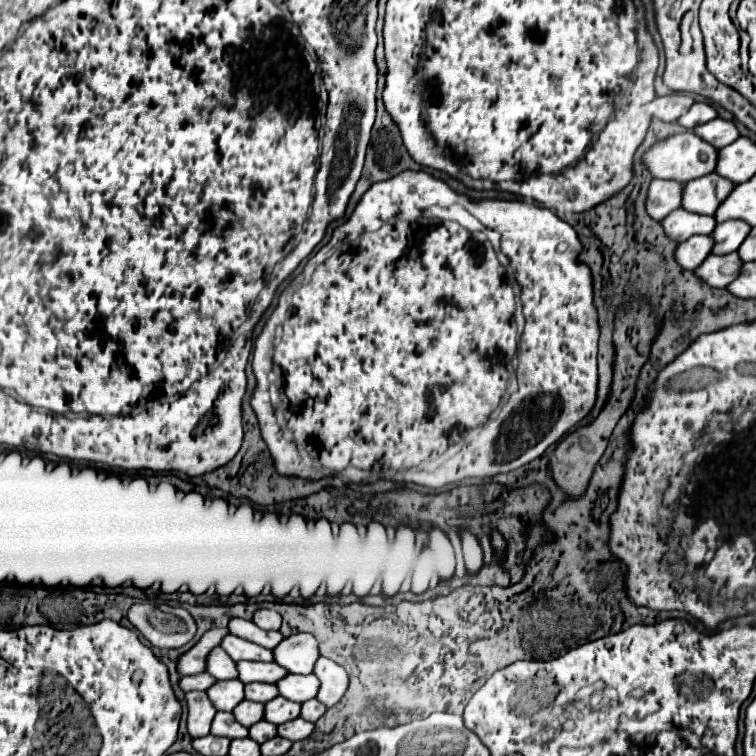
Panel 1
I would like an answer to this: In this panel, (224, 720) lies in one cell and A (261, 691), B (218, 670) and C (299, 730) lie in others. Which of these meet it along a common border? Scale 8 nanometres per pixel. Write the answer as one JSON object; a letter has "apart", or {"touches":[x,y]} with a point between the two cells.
{"A":"apart","B":"apart","C":"apart"}

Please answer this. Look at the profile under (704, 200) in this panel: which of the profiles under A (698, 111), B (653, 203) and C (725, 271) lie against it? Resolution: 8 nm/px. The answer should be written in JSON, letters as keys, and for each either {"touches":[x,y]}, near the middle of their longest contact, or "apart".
{"A":"apart","B":{"touches":[682,194]},"C":"apart"}

